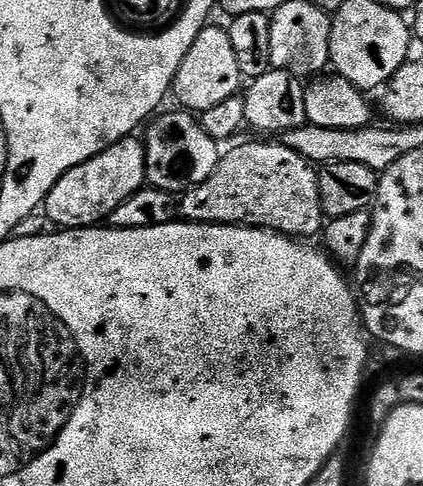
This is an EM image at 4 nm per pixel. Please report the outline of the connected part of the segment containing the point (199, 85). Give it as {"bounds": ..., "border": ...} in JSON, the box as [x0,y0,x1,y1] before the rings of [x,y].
{"bounds":[173,25,243,113],"border":[[[208,25],[201,33],[197,33],[197,41],[189,45],[189,53],[185,53],[175,74],[173,95],[179,98],[180,108],[192,113],[202,113],[205,109],[213,109],[213,105],[229,101],[229,97],[240,94],[239,83],[243,82],[237,53],[233,53],[230,30],[223,28],[222,31],[219,27]]]}

